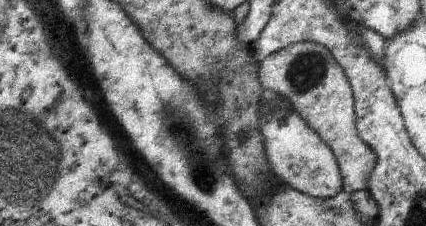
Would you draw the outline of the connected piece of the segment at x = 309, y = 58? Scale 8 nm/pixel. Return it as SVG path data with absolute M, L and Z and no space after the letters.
M298 42L270 54L258 63L257 77L264 89L270 89L279 94L311 127L320 135L320 138L332 149L336 157L342 188L346 193L368 190L368 177L376 166L374 151L364 144L357 133L355 100L349 80L344 75L338 62L332 57L331 51L324 46L312 42Z

